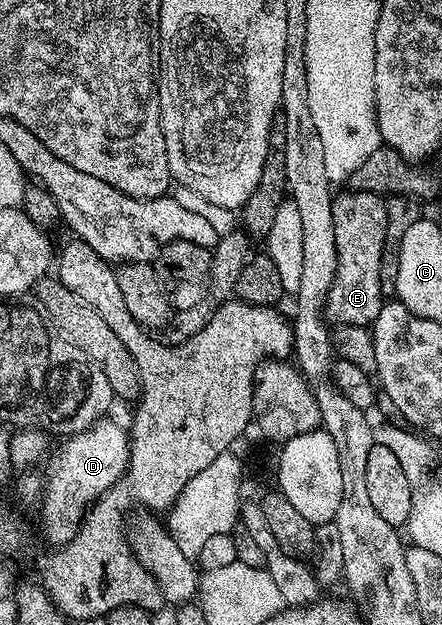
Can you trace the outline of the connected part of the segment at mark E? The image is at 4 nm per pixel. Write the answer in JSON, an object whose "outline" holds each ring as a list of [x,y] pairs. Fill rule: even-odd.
{"outline":[[[345,190],[332,202],[332,226],[336,230],[338,265],[332,290],[326,295],[324,313],[331,325],[373,325],[380,314],[384,297],[380,290],[381,248],[385,244],[386,200],[376,192]]]}

